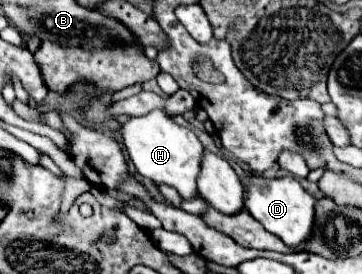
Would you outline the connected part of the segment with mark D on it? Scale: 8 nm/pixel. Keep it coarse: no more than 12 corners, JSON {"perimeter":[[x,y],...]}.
{"perimeter":[[297,179],[245,187],[247,211],[287,247],[313,235],[315,203]]}

